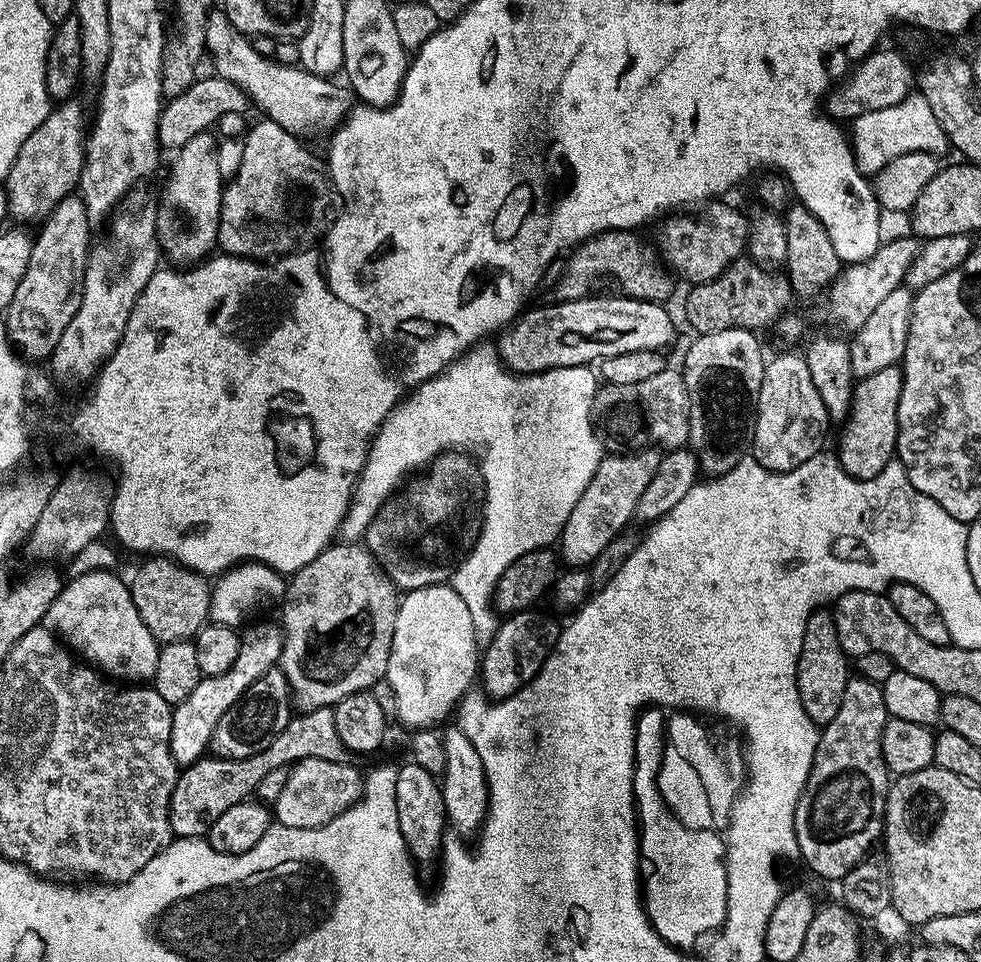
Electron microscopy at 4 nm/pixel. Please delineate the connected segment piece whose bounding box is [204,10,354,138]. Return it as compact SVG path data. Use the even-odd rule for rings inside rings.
M223 11L209 15L206 26L207 55L212 56L211 71L217 76L234 82L248 95L249 101L261 108L269 120L278 122L293 136L303 137L303 132L331 133L341 127L342 121L353 111L354 96L347 87L339 88L326 76L316 76L294 64L281 64L271 56L264 56L255 43L231 24Z

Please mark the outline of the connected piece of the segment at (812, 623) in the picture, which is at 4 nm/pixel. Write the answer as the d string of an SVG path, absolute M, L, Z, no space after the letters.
M817 610L806 622L806 634L802 638L802 650L798 666L794 669L794 678L798 682L800 705L806 714L810 714L818 726L828 724L830 718L838 714L838 706L842 706L842 694L846 694L846 682L850 678L850 657L838 642L838 630L834 626L831 611Z

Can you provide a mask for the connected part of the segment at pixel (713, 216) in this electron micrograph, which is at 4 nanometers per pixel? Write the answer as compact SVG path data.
M712 202L703 209L701 216L688 216L692 214L672 214L659 225L660 244L659 251L662 253L662 259L669 269L677 277L689 280L689 285L709 284L711 280L717 280L729 266L736 263L745 255L748 246L749 217L744 217L736 208L724 204L728 202Z

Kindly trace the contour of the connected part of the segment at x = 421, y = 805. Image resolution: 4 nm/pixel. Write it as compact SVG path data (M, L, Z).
M405 762L404 765L401 763L396 770L394 798L398 814L398 830L402 830L402 838L406 842L408 853L417 865L435 865L444 847L446 835L446 817L440 780L433 773L422 770L422 766L411 762Z

